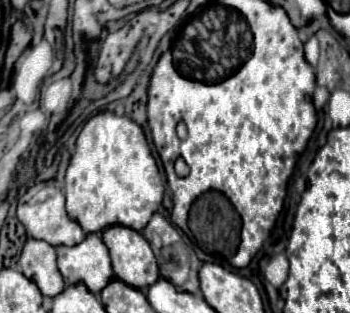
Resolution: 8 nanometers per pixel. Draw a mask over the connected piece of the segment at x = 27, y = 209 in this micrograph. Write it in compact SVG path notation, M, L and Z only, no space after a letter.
M59 190L43 202L21 200L17 218L31 238L45 240L51 246L77 246L85 238L81 226L67 216L65 196Z

